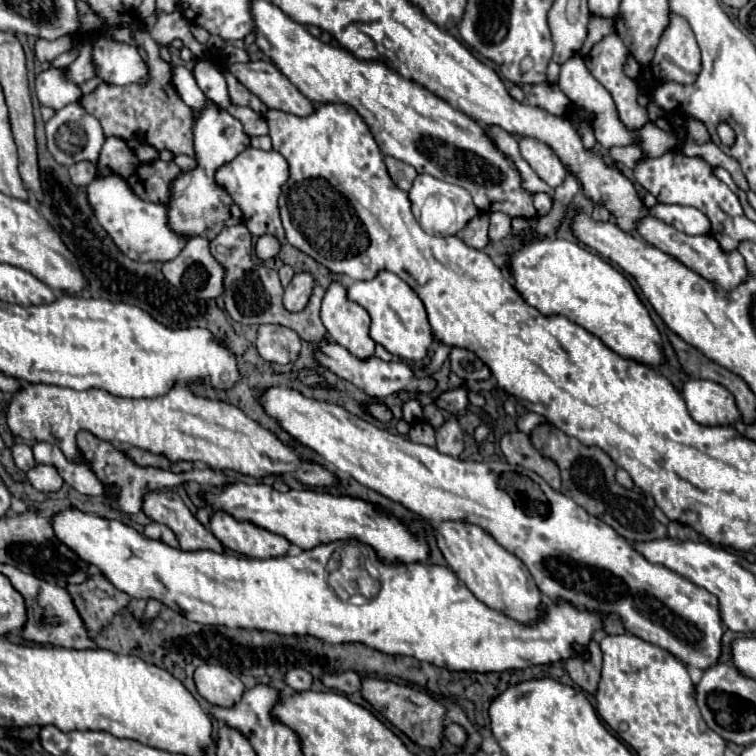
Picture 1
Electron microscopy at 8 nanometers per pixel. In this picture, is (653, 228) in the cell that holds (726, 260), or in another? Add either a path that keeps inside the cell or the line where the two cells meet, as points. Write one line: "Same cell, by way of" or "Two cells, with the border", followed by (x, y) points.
Same cell, by way of (722, 265), (710, 273)

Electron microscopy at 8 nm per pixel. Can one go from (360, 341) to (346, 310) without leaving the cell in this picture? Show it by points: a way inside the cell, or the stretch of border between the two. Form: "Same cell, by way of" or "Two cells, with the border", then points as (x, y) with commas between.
Same cell, by way of (354, 326)

